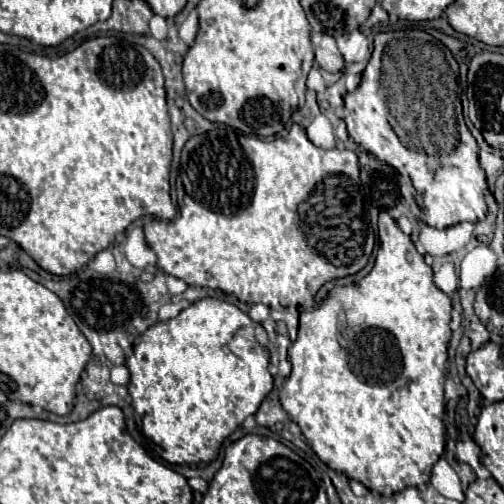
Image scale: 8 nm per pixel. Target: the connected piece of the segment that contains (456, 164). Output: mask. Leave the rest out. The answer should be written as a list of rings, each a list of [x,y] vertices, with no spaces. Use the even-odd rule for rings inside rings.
[[[426,31],[378,33],[374,37],[372,57],[362,73],[362,83],[344,97],[348,135],[356,145],[382,159],[398,174],[409,175],[412,183],[418,185],[414,189],[422,221],[436,229],[462,221],[482,221],[488,211],[484,201],[486,175],[478,165],[478,145],[466,129],[456,81],[456,59]],[[386,103],[394,129],[388,123]]]

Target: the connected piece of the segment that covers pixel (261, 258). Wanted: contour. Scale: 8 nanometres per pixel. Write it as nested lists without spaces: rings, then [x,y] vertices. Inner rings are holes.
[[[292,125],[290,133],[286,139],[274,139],[274,141],[262,141],[258,137],[240,137],[232,127],[220,127],[212,129],[204,135],[190,137],[182,149],[182,163],[180,163],[180,173],[176,179],[176,191],[178,191],[178,217],[172,221],[158,221],[144,225],[144,235],[146,243],[152,247],[152,251],[158,255],[158,267],[172,275],[182,279],[188,285],[198,285],[198,287],[208,287],[211,289],[222,289],[224,293],[236,295],[240,301],[252,305],[252,303],[264,303],[268,307],[276,307],[278,303],[282,307],[302,307],[310,309],[314,305],[314,297],[318,289],[334,279],[342,279],[348,275],[358,273],[364,269],[372,255],[374,247],[374,231],[370,225],[364,225],[362,221],[362,195],[360,195],[360,167],[358,167],[358,157],[354,151],[340,151],[340,149],[320,149],[316,147],[308,137],[304,127]],[[338,219],[338,225],[332,221]]]

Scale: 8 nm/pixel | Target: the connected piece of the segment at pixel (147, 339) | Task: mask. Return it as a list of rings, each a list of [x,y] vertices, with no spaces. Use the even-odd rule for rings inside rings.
[[[212,297],[192,303],[174,319],[158,321],[148,327],[140,335],[140,343],[134,345],[134,354],[126,360],[130,372],[128,392],[132,405],[136,405],[134,415],[142,427],[145,448],[168,464],[197,465],[214,461],[220,451],[218,445],[230,437],[248,415],[254,415],[272,391],[266,343],[266,331],[254,323],[248,313]]]

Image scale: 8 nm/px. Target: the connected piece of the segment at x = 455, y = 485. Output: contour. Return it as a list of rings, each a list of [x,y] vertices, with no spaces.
[[[440,459],[432,469],[432,485],[438,493],[442,493],[448,499],[464,501],[464,493],[460,487],[460,479],[456,471],[446,463],[446,459]]]

